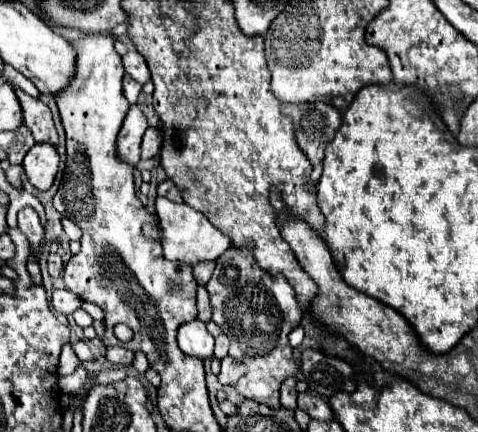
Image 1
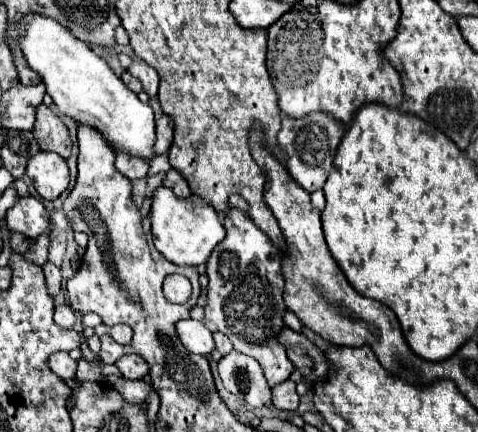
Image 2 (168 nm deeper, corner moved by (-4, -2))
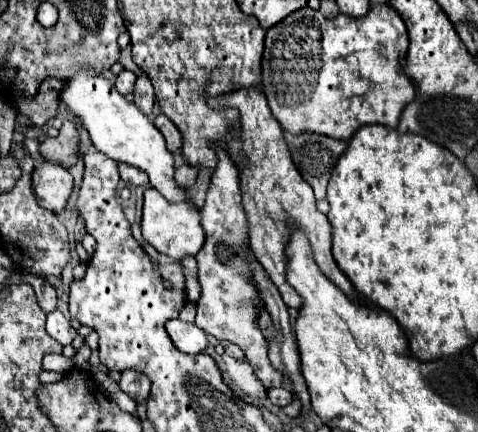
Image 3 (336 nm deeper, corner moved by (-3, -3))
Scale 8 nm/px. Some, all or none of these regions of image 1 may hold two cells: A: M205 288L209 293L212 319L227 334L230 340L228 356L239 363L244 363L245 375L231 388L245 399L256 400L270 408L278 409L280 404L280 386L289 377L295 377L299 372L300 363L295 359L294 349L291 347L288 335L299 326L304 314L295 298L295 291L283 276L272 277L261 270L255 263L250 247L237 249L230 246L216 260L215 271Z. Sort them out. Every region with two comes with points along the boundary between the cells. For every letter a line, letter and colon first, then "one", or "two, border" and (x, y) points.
A: one

